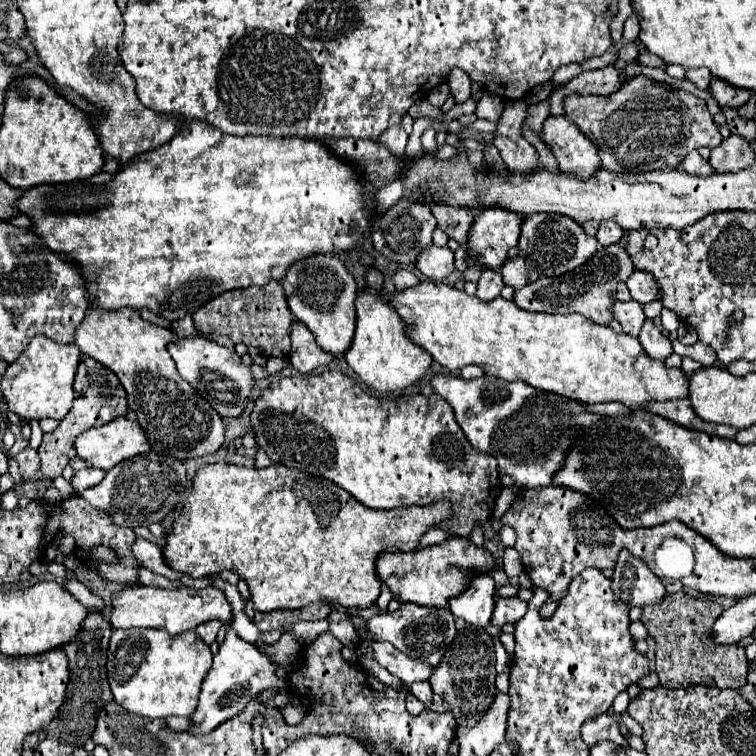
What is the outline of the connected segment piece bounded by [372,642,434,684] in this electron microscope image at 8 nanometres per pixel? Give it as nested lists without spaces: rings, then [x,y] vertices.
[[[372,642],[376,660],[404,684],[414,684],[418,680],[430,680],[434,668],[424,660],[414,660],[408,654],[396,650],[390,642]]]

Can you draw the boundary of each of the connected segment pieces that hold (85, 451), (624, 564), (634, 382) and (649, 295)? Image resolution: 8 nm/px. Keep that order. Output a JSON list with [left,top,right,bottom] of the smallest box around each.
[[74,416,150,470],[612,550,664,606],[390,280,688,408],[626,270,656,304]]

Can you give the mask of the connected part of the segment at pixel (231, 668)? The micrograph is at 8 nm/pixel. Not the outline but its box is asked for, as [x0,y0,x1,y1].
[188,628,286,738]

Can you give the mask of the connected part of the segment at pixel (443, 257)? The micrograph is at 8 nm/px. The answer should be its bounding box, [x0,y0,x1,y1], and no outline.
[416,244,454,280]

